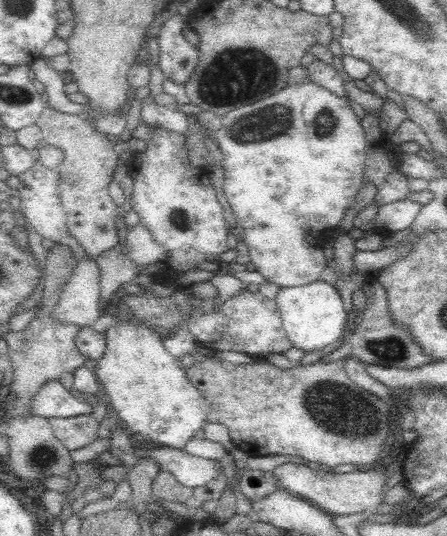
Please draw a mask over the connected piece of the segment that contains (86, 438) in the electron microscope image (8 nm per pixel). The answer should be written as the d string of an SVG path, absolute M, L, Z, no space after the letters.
M80 414L80 416L70 416L70 418L50 418L48 420L54 434L58 440L68 448L68 450L78 450L88 444L92 444L98 438L98 420L92 414Z

